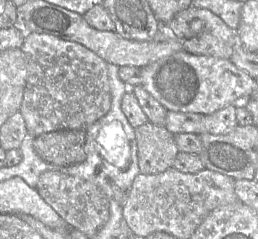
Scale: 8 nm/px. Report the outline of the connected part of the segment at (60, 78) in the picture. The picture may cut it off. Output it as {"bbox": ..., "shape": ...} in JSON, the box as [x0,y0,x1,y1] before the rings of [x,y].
{"bbox":[21,32,112,137],"shape":[[[25,32],[21,51],[26,58],[26,83],[21,112],[27,132],[38,137],[41,134],[62,130],[87,130],[111,109],[112,96],[109,85],[108,63],[85,46],[66,41],[53,35]]]}

